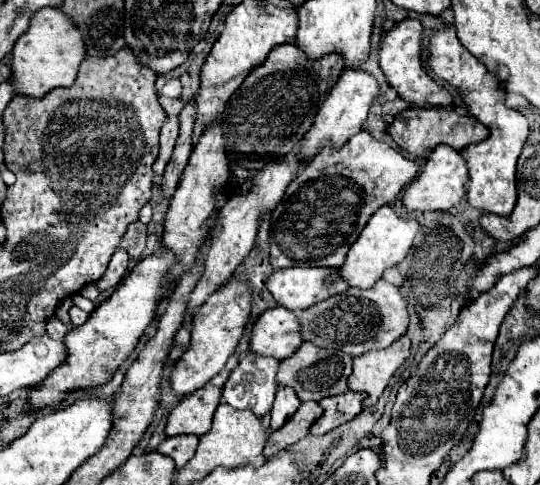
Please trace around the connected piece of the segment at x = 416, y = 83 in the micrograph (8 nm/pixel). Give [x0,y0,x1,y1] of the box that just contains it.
[379,19,451,109]

